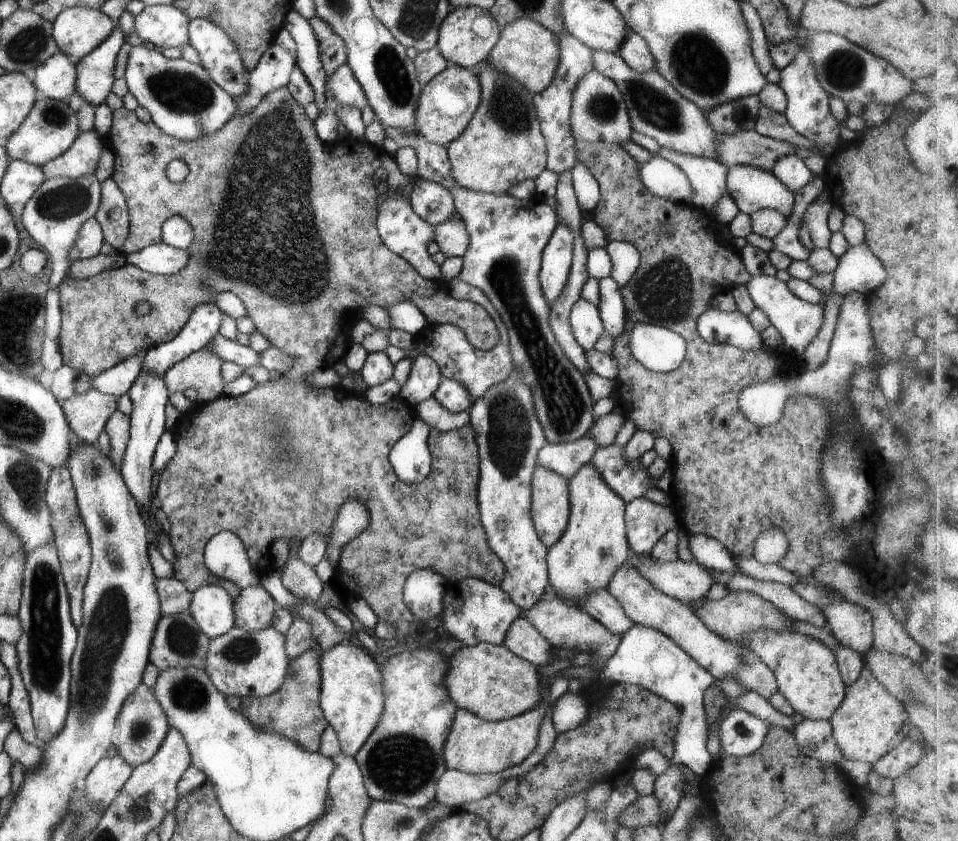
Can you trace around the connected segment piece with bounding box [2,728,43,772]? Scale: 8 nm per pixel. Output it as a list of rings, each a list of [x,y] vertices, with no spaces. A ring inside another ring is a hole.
[[[12,728],[6,735],[2,744],[2,751],[12,761],[19,762],[27,772],[33,772],[43,762],[43,752],[41,752],[41,749],[34,744],[31,745],[25,742],[15,728]]]

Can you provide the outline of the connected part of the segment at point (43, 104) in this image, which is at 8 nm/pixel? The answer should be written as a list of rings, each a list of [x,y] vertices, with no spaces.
[[[38,95],[37,102],[33,103],[18,130],[4,140],[4,147],[7,148],[11,160],[23,160],[27,164],[40,167],[63,154],[73,144],[73,140],[79,133],[75,112],[67,106],[66,101]]]

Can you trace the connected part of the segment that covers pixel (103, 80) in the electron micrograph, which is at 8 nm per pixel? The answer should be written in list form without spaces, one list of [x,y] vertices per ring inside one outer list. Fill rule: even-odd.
[[[116,24],[113,32],[97,48],[75,61],[75,92],[96,107],[111,93],[115,59],[123,44],[123,34]]]

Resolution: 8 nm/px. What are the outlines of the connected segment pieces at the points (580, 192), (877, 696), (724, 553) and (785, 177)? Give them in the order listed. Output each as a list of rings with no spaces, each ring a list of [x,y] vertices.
[[[576,156],[575,164],[571,168],[571,186],[573,186],[573,193],[582,219],[591,220],[592,211],[599,201],[598,184],[587,170],[587,167],[581,164]]]
[[[861,668],[857,680],[844,690],[839,706],[827,721],[833,740],[846,759],[873,764],[880,756],[895,748],[896,744],[914,734],[904,706],[891,694],[887,694],[887,690],[875,680],[867,668]]]
[[[698,534],[696,538],[687,535],[687,544],[693,560],[705,569],[725,574],[741,574],[733,562],[733,555],[717,540]]]
[[[793,153],[775,158],[775,162],[771,164],[771,174],[793,193],[801,190],[815,177],[803,161]]]

